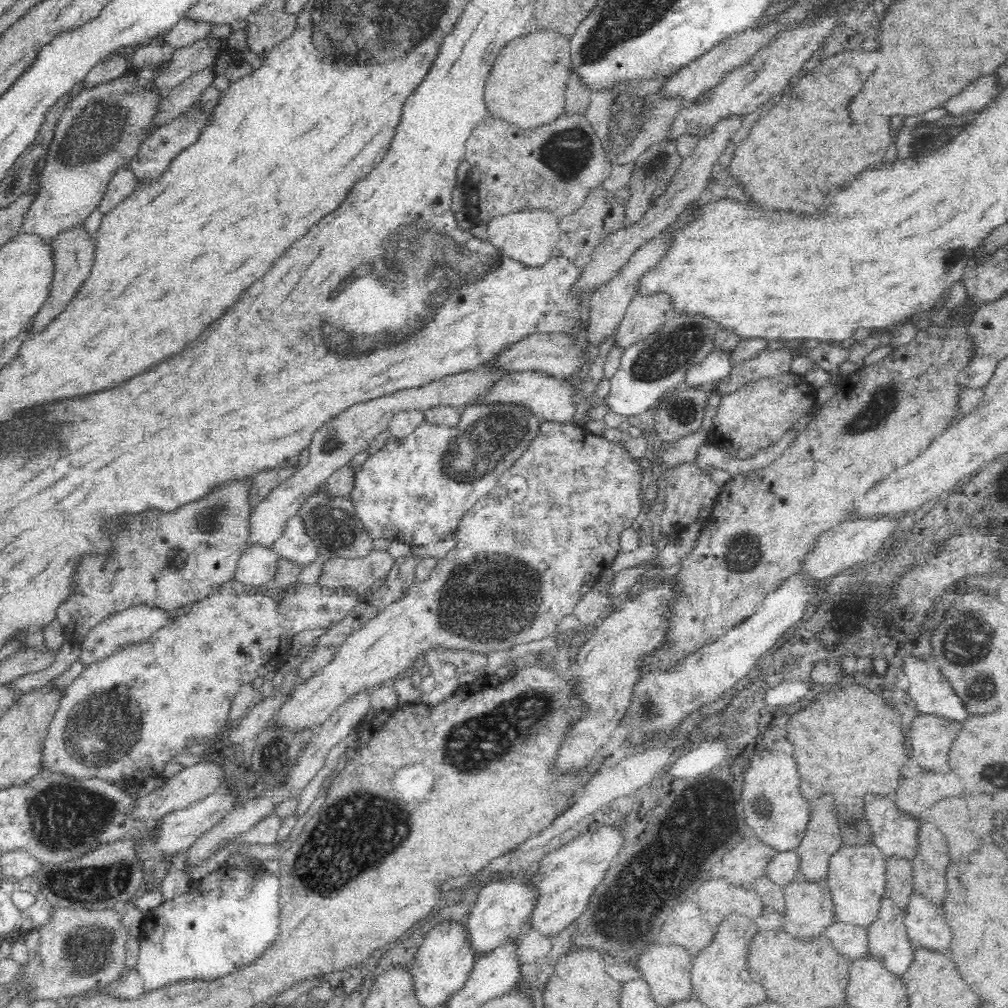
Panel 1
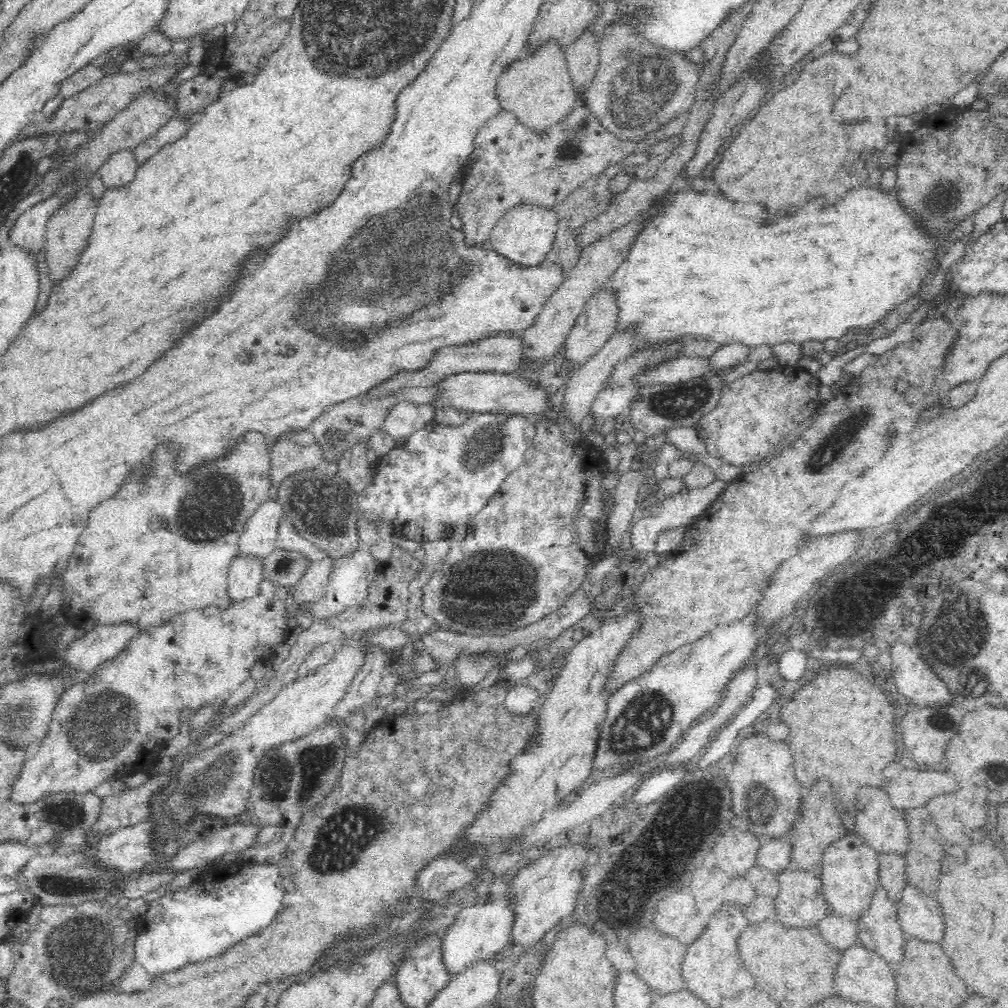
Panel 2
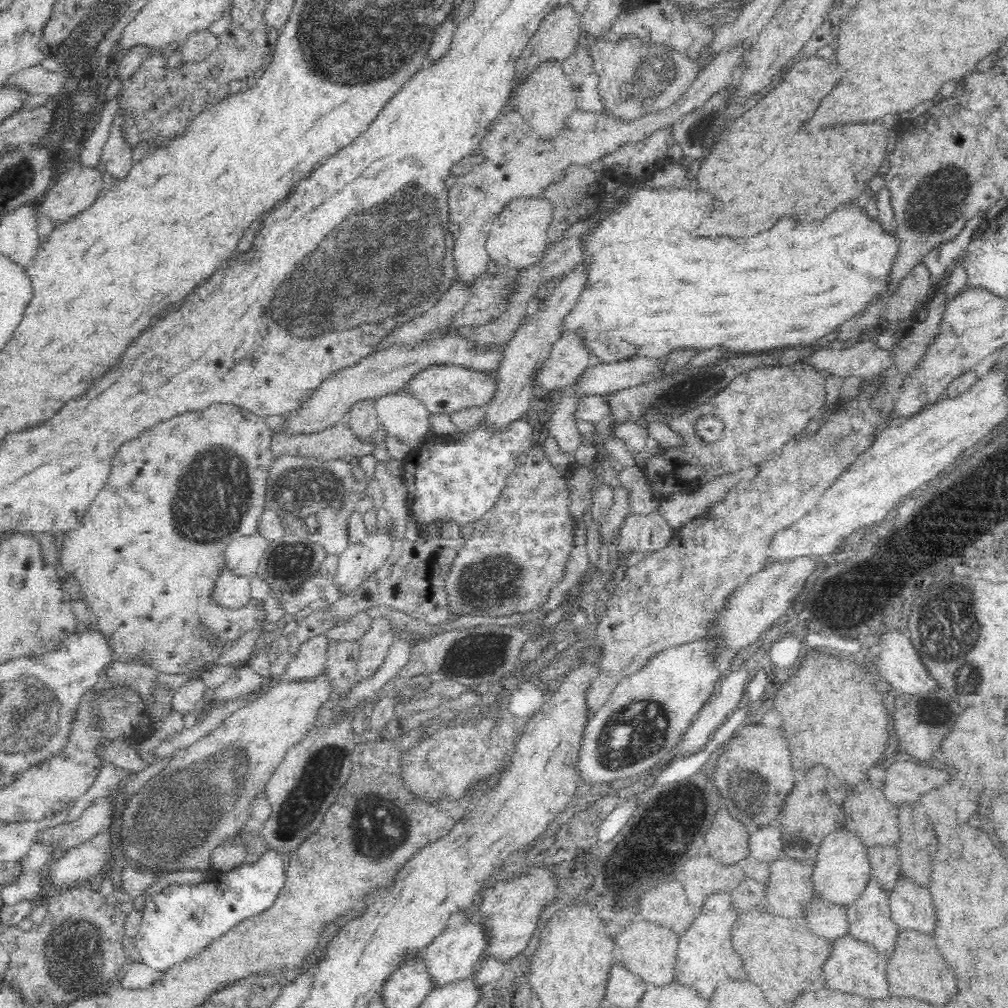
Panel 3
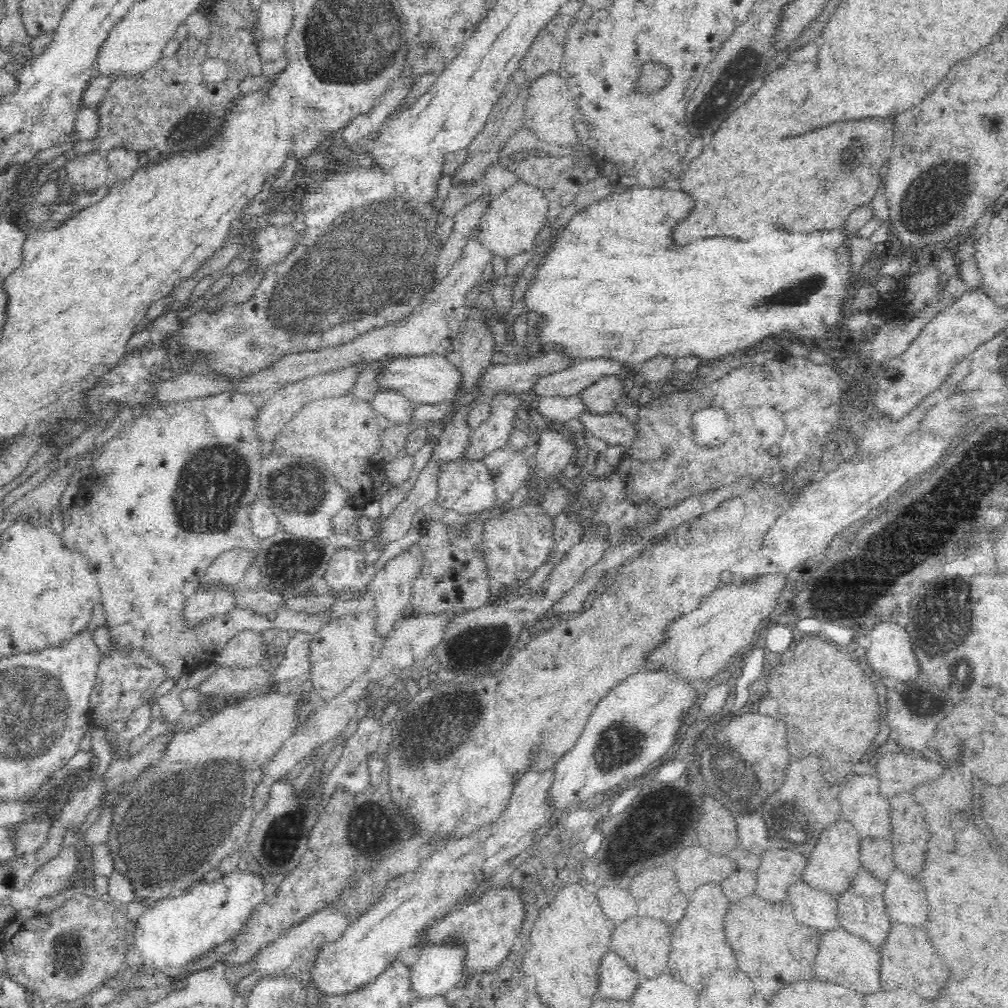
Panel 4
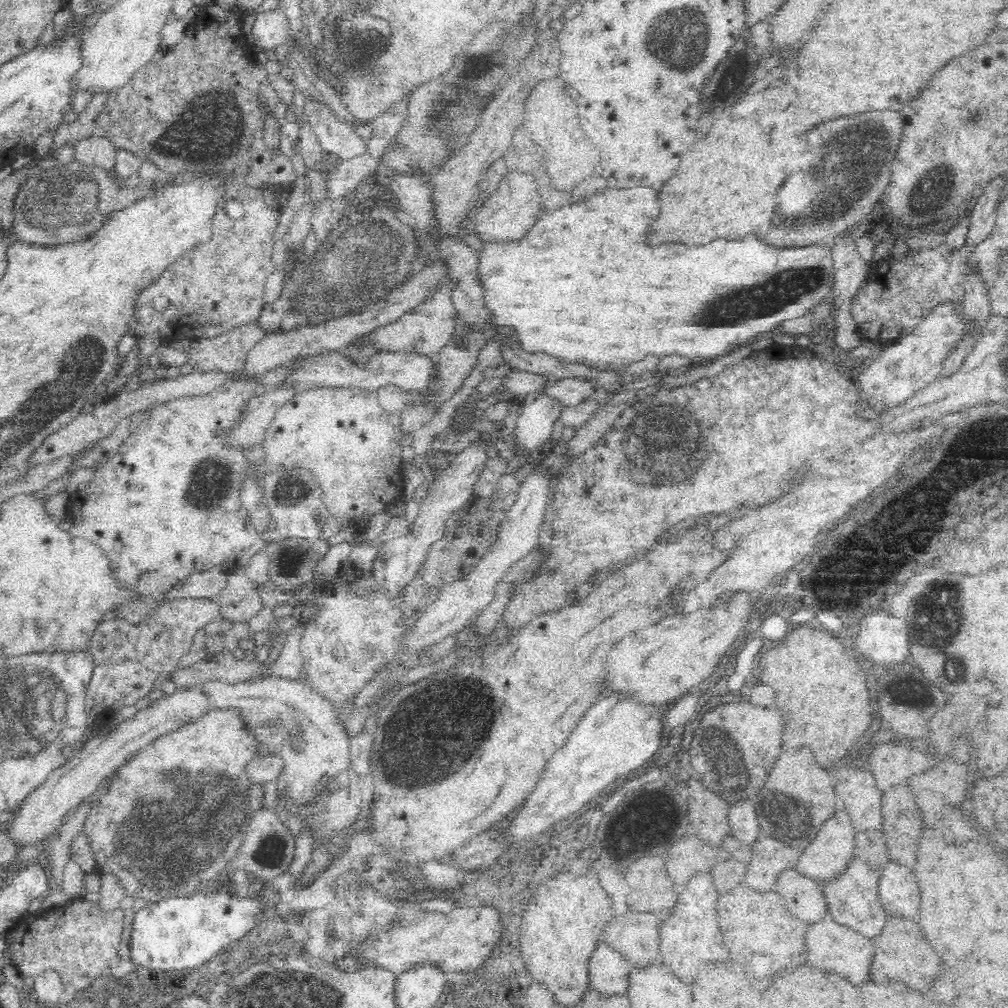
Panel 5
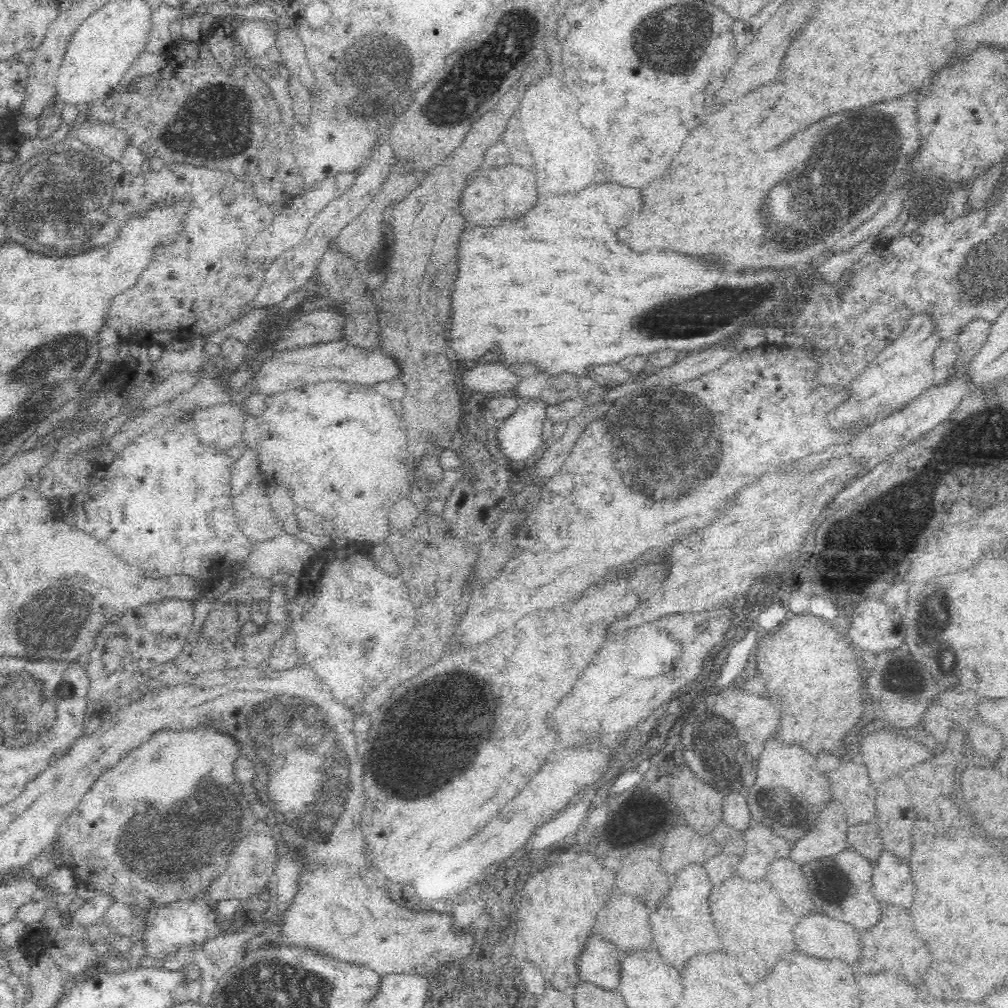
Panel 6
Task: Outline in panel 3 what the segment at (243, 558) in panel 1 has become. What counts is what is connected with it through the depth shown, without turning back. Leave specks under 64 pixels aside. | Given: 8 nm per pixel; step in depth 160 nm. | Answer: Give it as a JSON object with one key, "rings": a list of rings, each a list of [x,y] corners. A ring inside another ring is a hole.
{"rings":[[[222,570],[216,579],[214,590],[212,590],[212,601],[228,608],[242,608],[251,598],[249,577],[238,576],[236,572]]]}

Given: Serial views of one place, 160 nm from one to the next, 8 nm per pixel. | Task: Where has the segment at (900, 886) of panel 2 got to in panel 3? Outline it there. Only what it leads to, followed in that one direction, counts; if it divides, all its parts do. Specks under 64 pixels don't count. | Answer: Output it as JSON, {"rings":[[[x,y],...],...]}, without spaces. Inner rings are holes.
{"rings":[[[878,844],[868,846],[868,854],[866,854],[869,870],[869,881],[876,882],[877,887],[886,891],[894,889],[899,866],[896,865],[897,850],[889,846],[881,847],[878,854]]]}

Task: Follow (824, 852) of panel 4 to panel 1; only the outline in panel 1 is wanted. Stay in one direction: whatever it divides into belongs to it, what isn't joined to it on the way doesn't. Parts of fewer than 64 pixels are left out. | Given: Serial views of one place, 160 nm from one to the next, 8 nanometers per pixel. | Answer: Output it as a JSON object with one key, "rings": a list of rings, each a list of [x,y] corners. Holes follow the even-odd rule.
{"rings":[[[854,840],[830,855],[825,883],[829,889],[836,920],[867,926],[877,919],[881,898],[886,894],[885,859],[885,855],[878,847],[873,844],[858,846]]]}

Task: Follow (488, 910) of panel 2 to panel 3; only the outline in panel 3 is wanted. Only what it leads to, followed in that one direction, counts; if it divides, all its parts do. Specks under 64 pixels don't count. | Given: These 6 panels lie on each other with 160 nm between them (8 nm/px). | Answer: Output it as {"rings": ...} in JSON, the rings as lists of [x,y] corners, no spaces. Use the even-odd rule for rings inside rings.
{"rings":[[[466,921],[458,928],[444,929],[444,932],[434,938],[420,953],[420,959],[426,965],[426,971],[429,973],[431,986],[434,989],[446,984],[454,984],[463,978],[474,976],[479,960],[485,950],[485,932],[481,930],[479,924],[472,924]]]}

